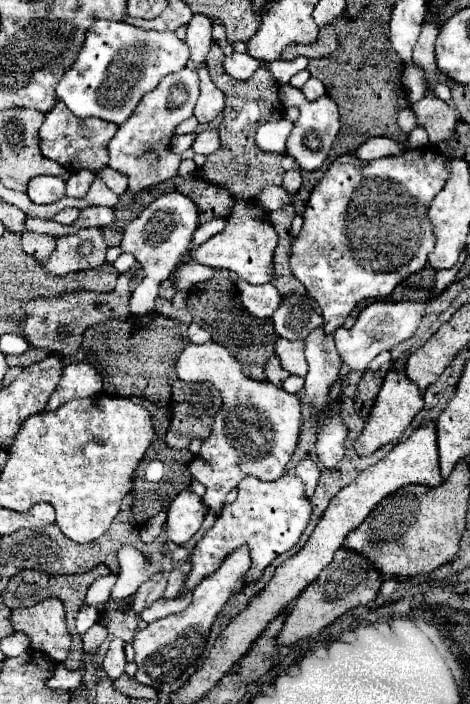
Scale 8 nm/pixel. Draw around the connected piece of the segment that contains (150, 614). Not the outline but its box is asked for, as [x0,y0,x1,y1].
[142,592,192,622]

